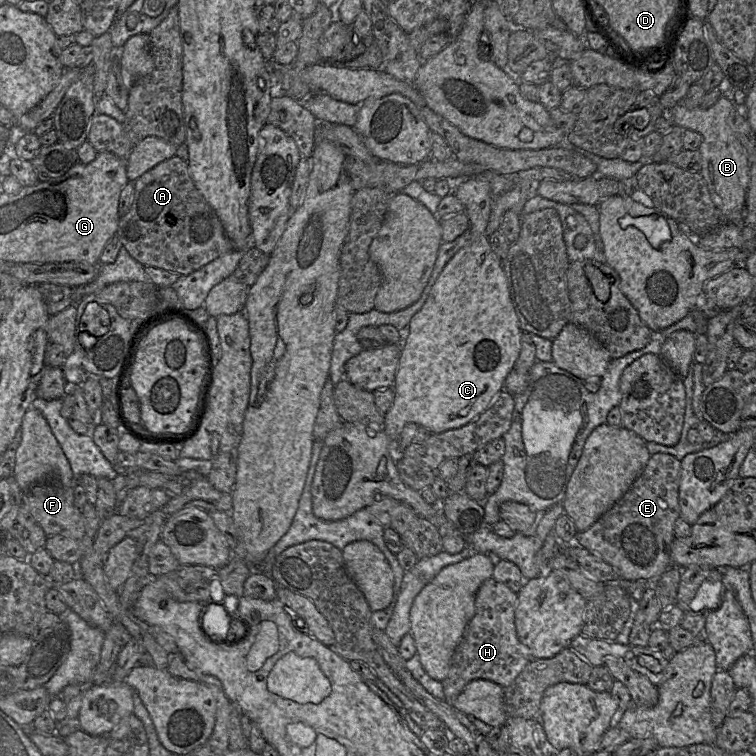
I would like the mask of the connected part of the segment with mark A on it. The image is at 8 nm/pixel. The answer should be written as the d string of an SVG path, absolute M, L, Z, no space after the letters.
M174 155L146 171L133 183L133 202L129 211L119 218L116 236L130 256L143 266L161 268L186 276L234 249L217 214L196 188L187 161Z

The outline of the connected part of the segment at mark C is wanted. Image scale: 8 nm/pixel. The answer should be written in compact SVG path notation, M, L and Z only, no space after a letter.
M474 177L465 178L457 182L454 187L453 194L464 205L464 212L470 221L469 231L471 234L471 240L470 244L461 248L448 261L438 276L437 280L435 281L434 285L432 286L424 305L411 318L407 331L402 332L402 354L393 386L395 391L395 399L390 410L386 413L384 419L384 432L390 440L390 454L392 457L393 454L395 454L395 451L398 449L400 434L407 423L415 423L419 427L428 428L433 434L440 434L448 430L460 428L470 423L485 410L487 410L498 396L498 394L504 389L505 379L507 375L514 369L515 363L521 351L521 336L523 331L520 328L517 315L511 303L507 278L502 267L502 261L492 251L488 241L488 236L486 235L486 227L488 225L492 204L495 198L491 193L490 185L483 179Z

